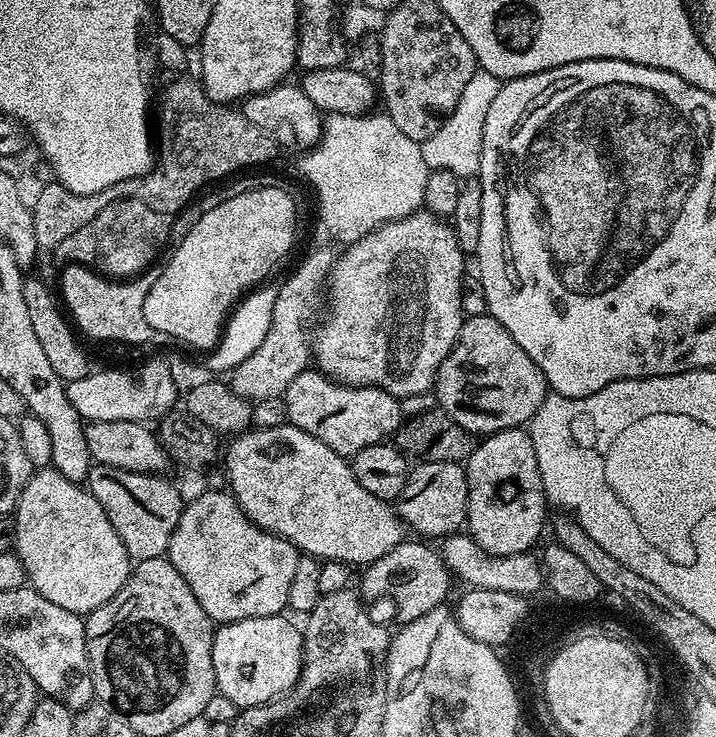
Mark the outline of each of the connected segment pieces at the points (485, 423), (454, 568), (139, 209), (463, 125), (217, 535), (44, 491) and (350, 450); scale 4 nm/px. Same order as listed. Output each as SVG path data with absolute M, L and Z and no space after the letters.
M490 315L469 316L459 338L443 360L434 393L439 407L474 436L492 435L529 423L550 392L541 367L511 338L510 332Z
M453 534L439 541L438 551L449 573L460 580L465 580L473 588L506 591L510 594L532 598L536 591L546 584L544 569L528 552L519 552L513 556L492 556L468 534Z
M119 200L99 211L90 222L79 227L68 238L57 244L54 256L65 265L80 264L109 278L132 278L143 273L156 260L164 243L174 232L169 216L158 210L150 210L141 200Z
M478 68L471 75L470 81L466 82L466 87L462 90L462 95L451 112L450 118L430 138L419 143L422 150L422 158L425 159L431 171L444 169L460 180L475 177L479 173L482 130L485 129L483 119L485 111L489 108L494 98L498 96L501 83L496 75L481 68Z
M223 491L224 492L204 492L201 496L196 496L193 500L189 499L187 503L185 503L182 514L178 518L178 526L174 530L174 534L168 543L166 559L174 566L174 570L178 570L178 574L182 574L182 578L186 578L186 586L190 586L190 590L194 590L194 598L198 598L198 606L202 606L202 610L206 610L206 614L214 622L232 624L235 620L281 615L281 613L288 608L290 582L294 579L294 566L298 566L301 553L290 542L286 542L280 536L275 536L273 532L268 532L265 528L260 528L256 525L254 521L240 509L240 503L232 497L231 491Z
M36 470L26 482L14 509L14 553L25 568L27 583L42 598L50 598L62 610L87 614L110 602L128 580L134 561L129 556L118 530L110 526L106 510L92 497L87 487L68 480L55 470Z
M305 370L302 374L298 374L298 378L294 378L290 386L286 386L282 399L288 415L287 423L293 424L298 430L306 430L306 434L314 434L318 442L326 442L330 450L334 450L345 458L353 458L360 450L385 443L389 438L395 437L402 423L401 401L397 397L391 396L381 388L358 388L338 384L334 380L329 380L319 370Z

